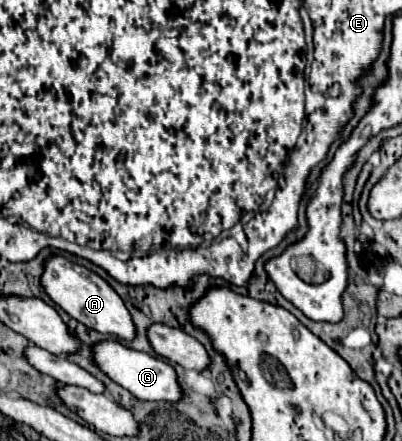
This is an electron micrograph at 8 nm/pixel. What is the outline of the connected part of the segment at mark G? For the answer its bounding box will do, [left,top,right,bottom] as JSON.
[93,341,181,401]

